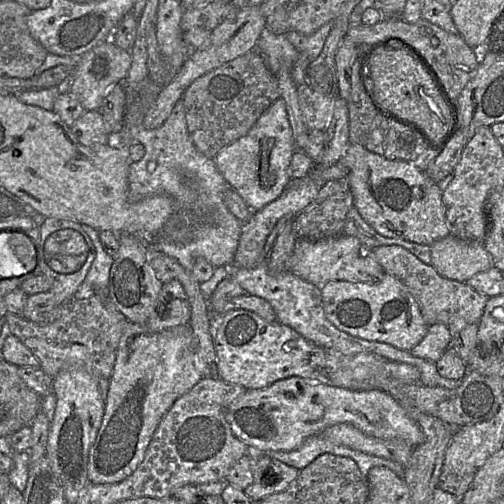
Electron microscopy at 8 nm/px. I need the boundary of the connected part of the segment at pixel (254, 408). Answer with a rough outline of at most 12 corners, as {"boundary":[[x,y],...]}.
{"boundary":[[292,376],[227,409],[239,440],[292,451],[347,423],[415,448],[425,436],[380,389]]}

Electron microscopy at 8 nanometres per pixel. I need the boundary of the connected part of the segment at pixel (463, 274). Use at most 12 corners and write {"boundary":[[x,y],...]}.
{"boundary":[[449,234],[431,245],[431,265],[466,282],[492,268],[483,244]]}

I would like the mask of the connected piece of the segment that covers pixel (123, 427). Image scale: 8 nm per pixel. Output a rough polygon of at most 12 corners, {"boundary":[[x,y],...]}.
{"boundary":[[127,322],[92,484],[143,461],[174,402],[207,376],[189,324]]}

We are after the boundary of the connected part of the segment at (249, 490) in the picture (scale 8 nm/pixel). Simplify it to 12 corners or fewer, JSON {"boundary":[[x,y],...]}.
{"boundary":[[269,455],[252,460],[243,491],[261,500],[284,491],[299,471]]}

